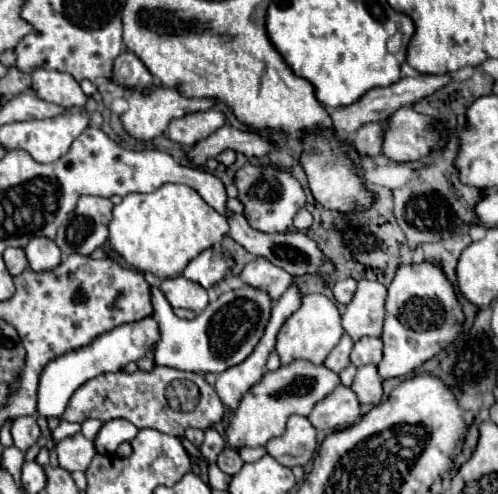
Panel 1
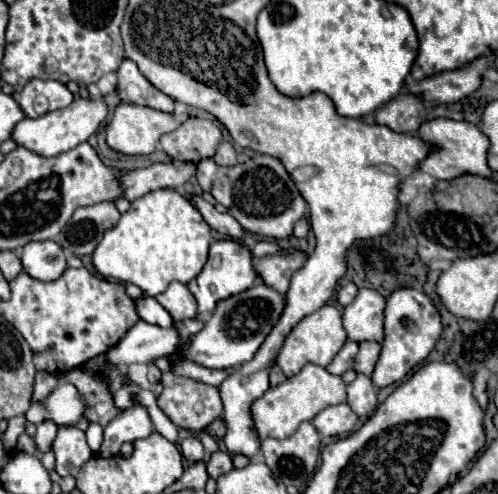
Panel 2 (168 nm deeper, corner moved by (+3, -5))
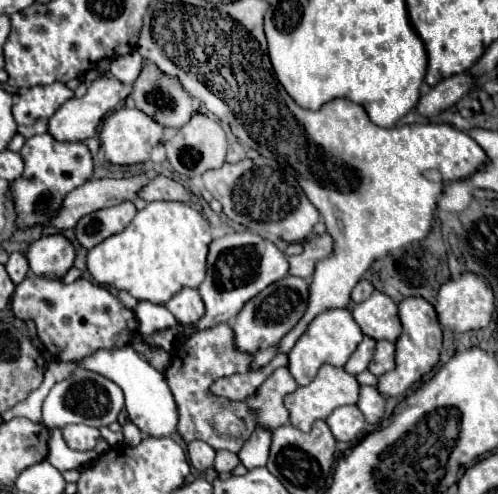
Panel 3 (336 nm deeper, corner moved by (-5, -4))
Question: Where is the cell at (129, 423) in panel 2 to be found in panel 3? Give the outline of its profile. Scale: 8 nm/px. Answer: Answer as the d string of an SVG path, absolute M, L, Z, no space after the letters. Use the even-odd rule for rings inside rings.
M132 345L120 347L120 349L102 349L96 351L92 357L86 357L80 361L80 367L94 371L110 381L114 381L126 397L126 411L128 411L128 421L132 421L144 437L170 437L176 431L176 403L172 399L172 393L164 381L164 375L158 373L148 361L144 361Z

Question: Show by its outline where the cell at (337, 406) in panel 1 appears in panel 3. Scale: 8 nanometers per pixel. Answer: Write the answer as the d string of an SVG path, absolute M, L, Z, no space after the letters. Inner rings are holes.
M344 405L334 409L326 423L338 441L352 441L362 433L366 419L356 405Z

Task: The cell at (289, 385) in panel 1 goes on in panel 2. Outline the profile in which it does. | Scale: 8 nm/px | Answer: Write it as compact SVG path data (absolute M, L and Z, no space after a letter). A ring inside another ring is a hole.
M306 364L296 376L288 378L276 388L270 388L262 398L258 398L252 406L252 418L260 434L260 440L268 436L288 438L298 430L300 422L312 420L320 410L342 402L346 402L346 384L342 382L342 378L330 374L326 368L318 364Z

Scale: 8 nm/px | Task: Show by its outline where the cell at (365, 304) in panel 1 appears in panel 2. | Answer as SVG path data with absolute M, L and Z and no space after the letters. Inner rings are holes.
M360 288L356 300L344 308L344 330L348 340L364 342L384 340L384 308L386 298L372 288Z

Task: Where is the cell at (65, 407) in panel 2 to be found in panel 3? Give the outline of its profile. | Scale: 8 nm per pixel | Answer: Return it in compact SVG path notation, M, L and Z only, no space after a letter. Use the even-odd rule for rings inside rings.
M80 369L76 375L66 377L64 381L56 383L50 389L42 405L42 423L48 429L64 427L70 423L86 423L90 427L100 427L114 423L122 407L124 407L124 395L116 383L108 381L106 377L100 377L98 373Z

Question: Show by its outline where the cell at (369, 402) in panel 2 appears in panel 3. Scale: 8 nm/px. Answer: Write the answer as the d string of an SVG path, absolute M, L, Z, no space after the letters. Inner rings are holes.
M360 385L360 399L358 409L364 413L366 421L372 425L378 425L384 415L384 397L382 393L372 385Z

